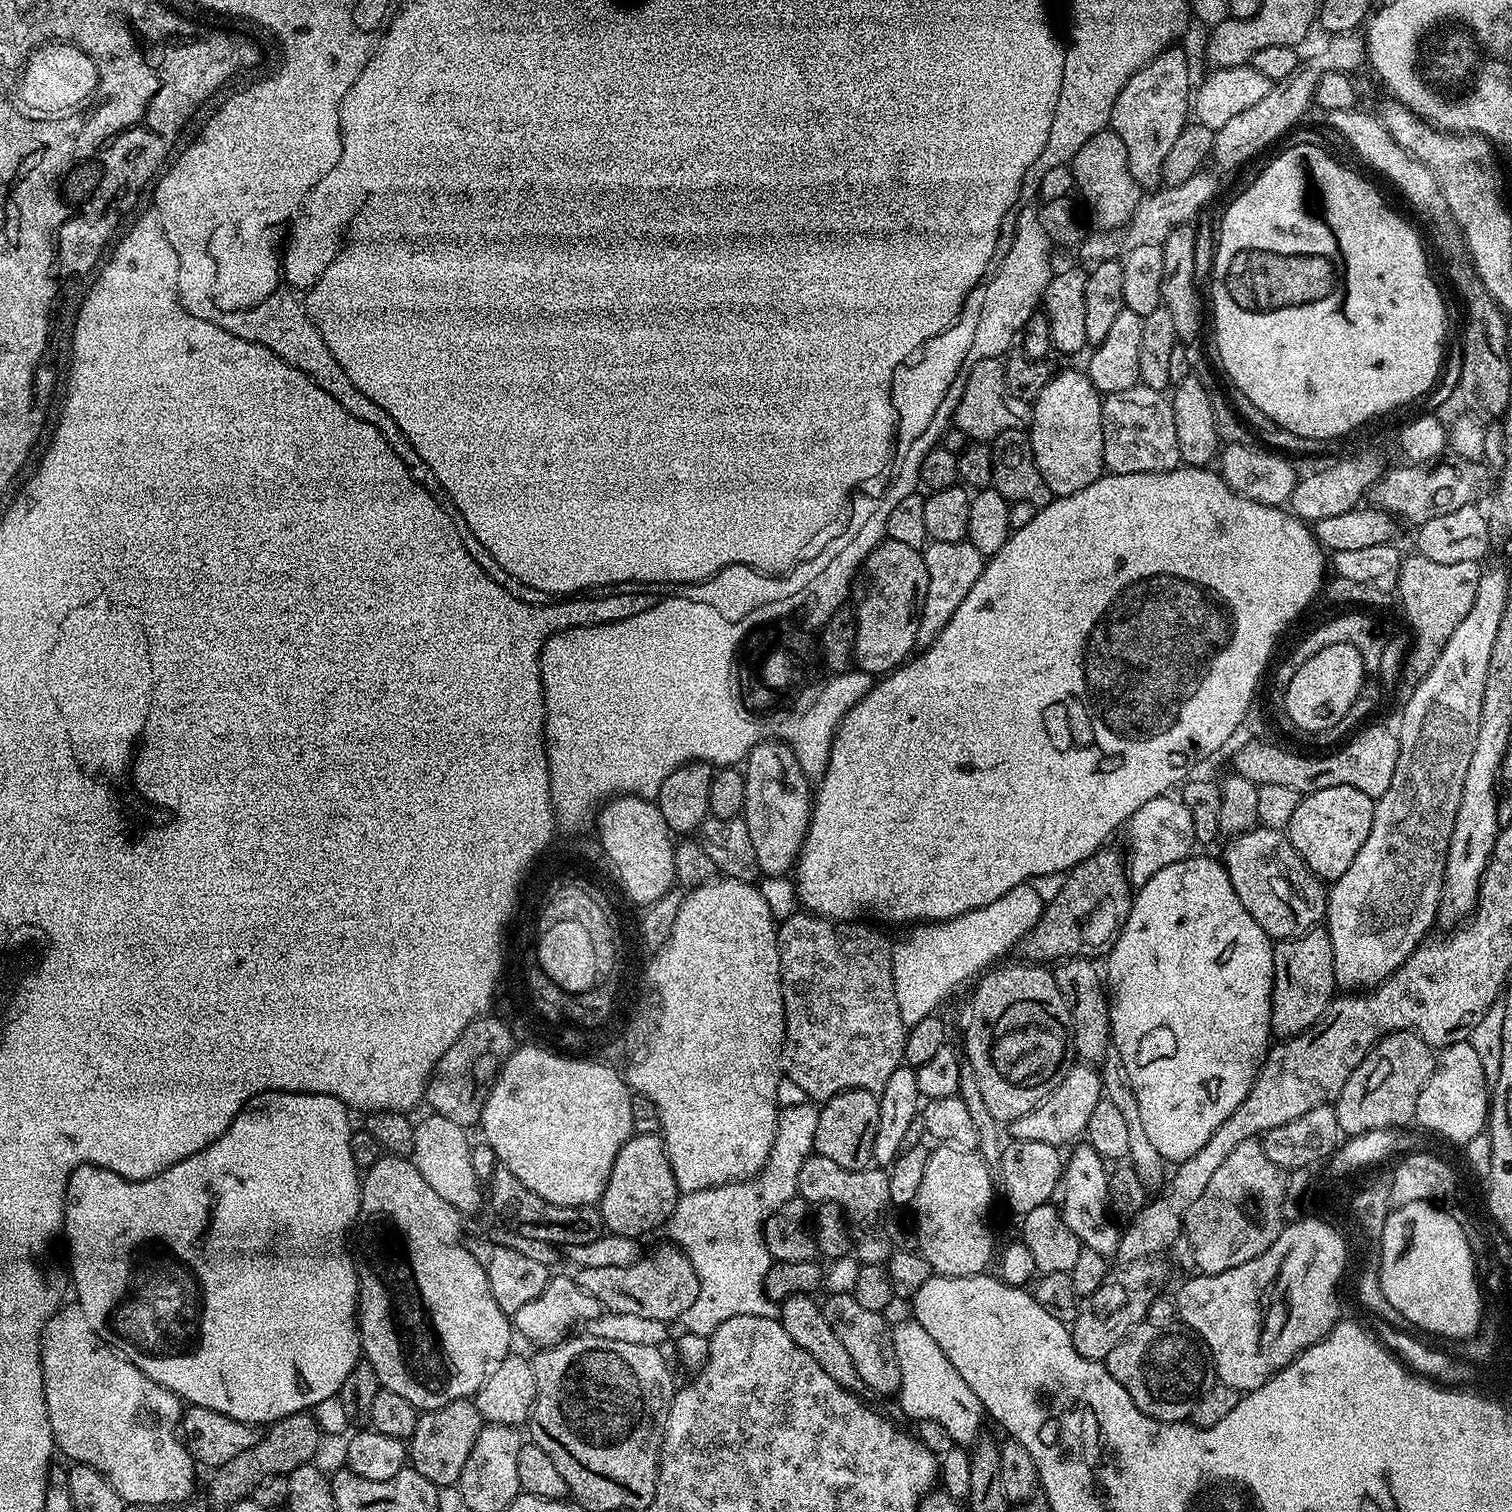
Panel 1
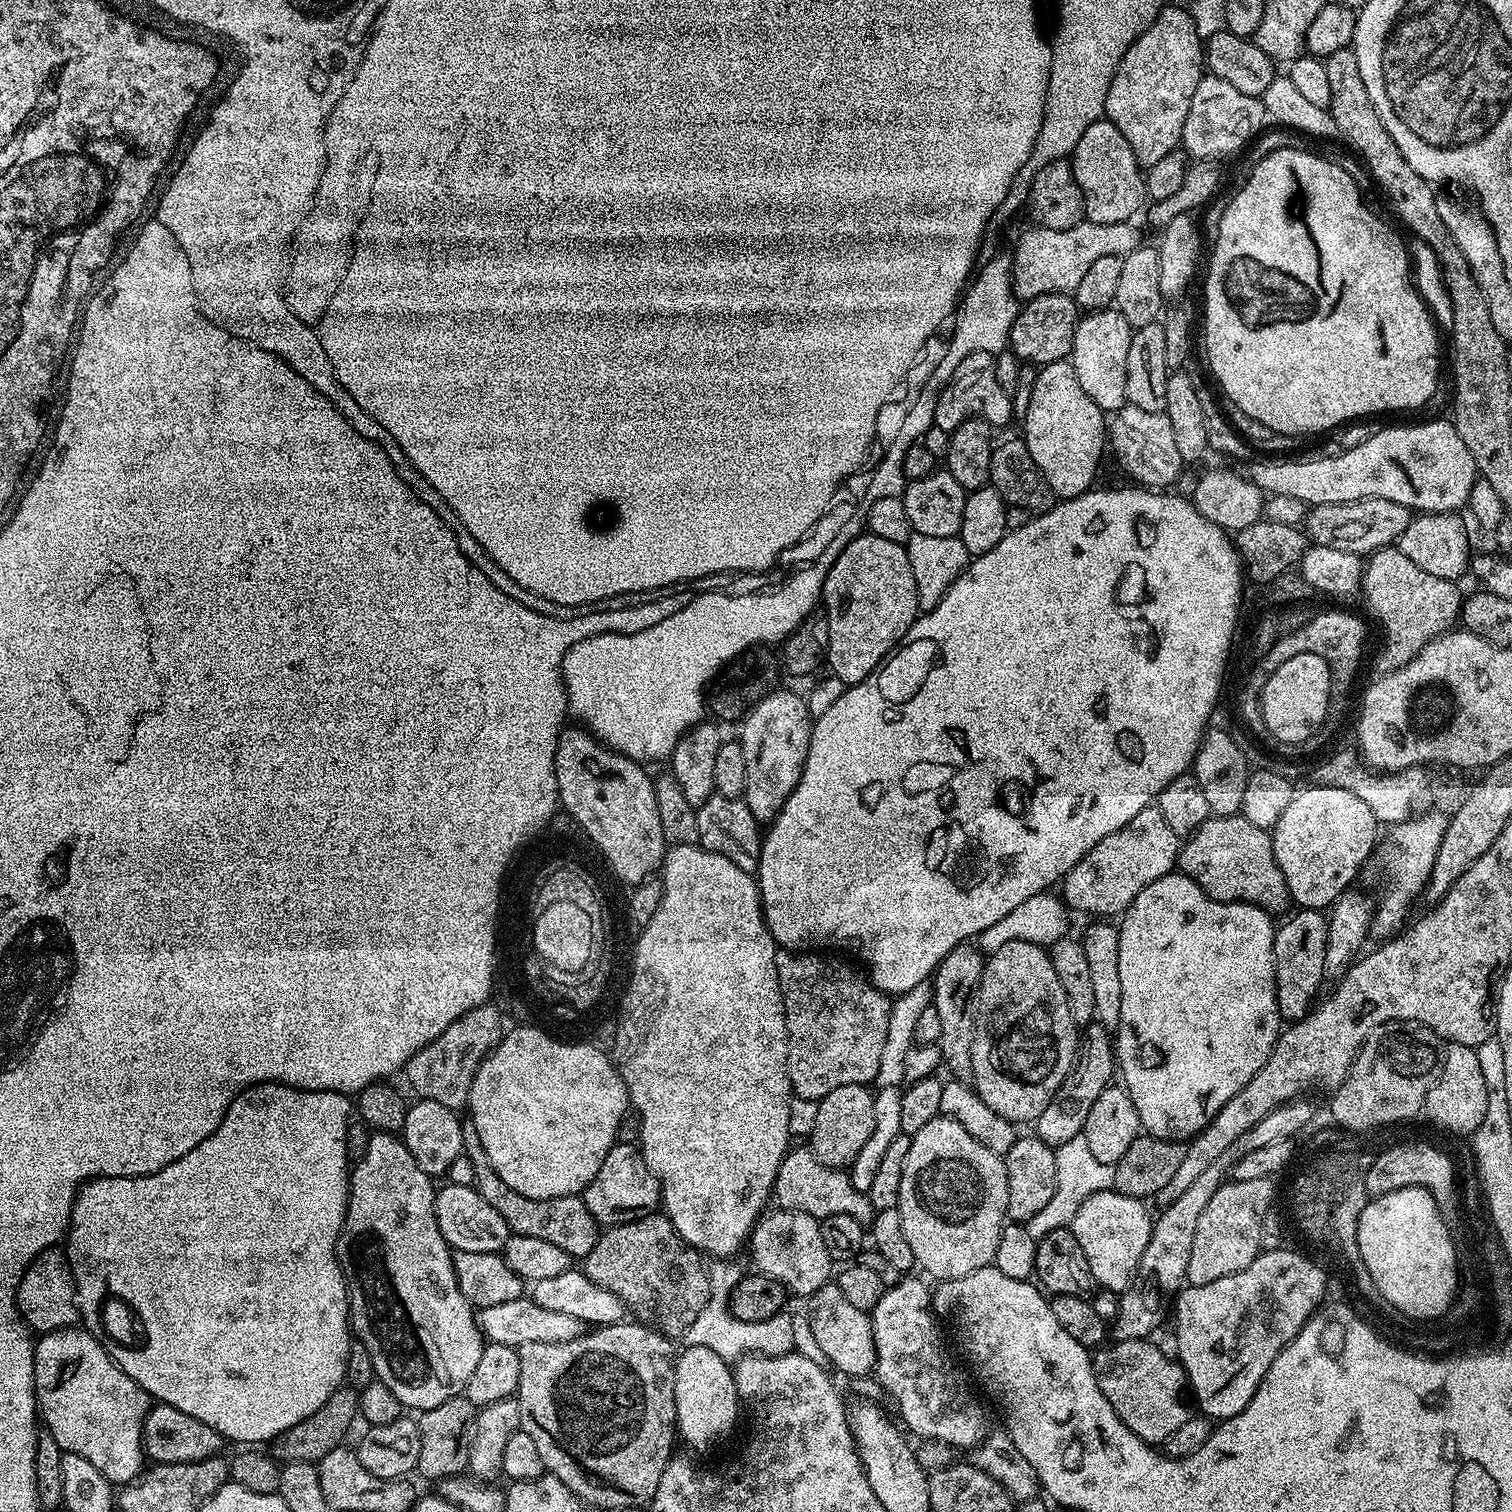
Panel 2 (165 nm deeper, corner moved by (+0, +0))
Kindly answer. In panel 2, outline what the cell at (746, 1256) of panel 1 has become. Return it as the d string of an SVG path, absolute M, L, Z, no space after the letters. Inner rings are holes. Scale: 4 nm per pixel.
M720 1258L713 1263L716 1265L708 1268L710 1298L706 1302L702 1314L698 1314L698 1318L694 1318L694 1322L690 1322L690 1326L682 1337L683 1343L687 1346L706 1346L706 1350L714 1350L714 1354L718 1354L723 1360L729 1362L735 1362L741 1356L749 1354L778 1356L785 1350L791 1349L793 1347L792 1324L787 1320L787 1315L773 1316L771 1320L753 1324L732 1316L732 1311L728 1308L728 1299L742 1275L742 1269L732 1263L736 1262Z

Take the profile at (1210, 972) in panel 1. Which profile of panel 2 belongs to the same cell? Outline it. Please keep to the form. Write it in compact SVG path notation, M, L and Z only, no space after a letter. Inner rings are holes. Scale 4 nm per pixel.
M1173 870L1168 875L1158 878L1158 882L1150 882L1150 886L1146 886L1146 890L1142 890L1142 894L1138 894L1138 898L1134 898L1134 902L1128 907L1128 911L1123 913L1122 919L1118 924L1120 930L1120 941L1118 942L1118 975L1122 977L1122 1014L1120 1015L1120 1025L1114 1029L1114 1051L1116 1053L1119 1075L1124 1075L1124 1081L1122 1081L1123 1087L1126 1089L1128 1097L1134 1102L1134 1106L1138 1110L1141 1129L1147 1135L1153 1136L1156 1139L1183 1142L1195 1136L1206 1125L1212 1123L1212 1119L1218 1114L1218 1110L1222 1110L1222 1106L1226 1106L1226 1102L1230 1102L1230 1098L1234 1098L1234 1094L1238 1094L1238 1090L1242 1090L1246 1086L1246 1082L1250 1082L1250 1078L1254 1078L1254 1074L1258 1074L1258 1070L1262 1070L1266 1058L1270 1058L1272 1047L1276 1044L1276 1037L1282 1031L1282 1021L1280 1019L1280 1011L1278 1010L1278 1002L1276 1001L1276 959L1274 958L1276 928L1274 927L1274 923L1272 924L1272 920L1273 917L1270 913L1266 909L1258 907L1256 904L1245 904L1243 902L1227 904L1221 900L1210 900L1208 895L1191 878L1179 870Z

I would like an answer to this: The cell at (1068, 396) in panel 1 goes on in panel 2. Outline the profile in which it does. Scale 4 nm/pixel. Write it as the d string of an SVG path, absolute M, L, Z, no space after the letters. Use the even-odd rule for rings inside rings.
M1071 359L1050 362L1037 372L1040 373L1034 376L1034 394L1030 394L1030 406L1022 417L1022 438L1030 450L1030 458L1034 458L1034 466L1038 466L1038 470L1042 470L1042 478L1050 482L1052 493L1060 500L1072 500L1097 483L1096 471L1100 468L1104 450L1106 454L1106 416L1098 406L1094 406L1094 402L1090 402L1086 390L1082 390Z

